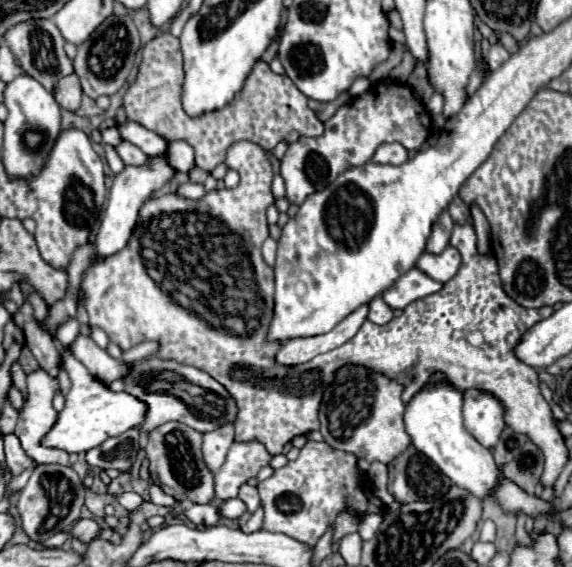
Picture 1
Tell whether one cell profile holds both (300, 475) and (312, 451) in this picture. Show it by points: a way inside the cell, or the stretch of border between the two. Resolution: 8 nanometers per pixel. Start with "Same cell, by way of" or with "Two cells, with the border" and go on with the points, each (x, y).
Same cell, by way of (292, 471)

